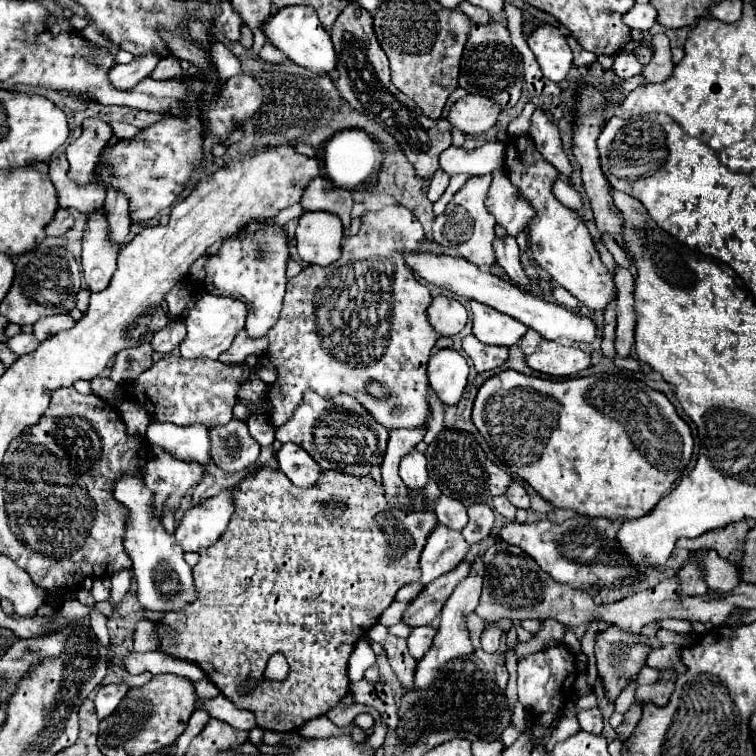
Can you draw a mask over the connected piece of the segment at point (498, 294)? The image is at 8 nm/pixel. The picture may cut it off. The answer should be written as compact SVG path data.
M417 251L417 253L405 253L405 265L409 265L409 269L417 277L425 279L427 283L443 287L443 289L447 289L447 291L451 291L451 293L455 293L459 297L489 305L489 307L493 307L493 309L497 309L497 311L521 321L529 329L535 329L545 339L557 341L557 339L565 337L565 339L569 339L573 343L587 345L587 343L593 343L595 337L597 337L597 327L595 327L593 319L575 315L575 313L567 311L565 307L561 307L557 303L547 303L547 301L535 297L533 293L517 289L517 285L513 285L513 283L509 283L505 279L499 279L497 275L493 275L493 273L489 273L485 269L479 269L477 265L471 265L463 257L433 255L433 253Z

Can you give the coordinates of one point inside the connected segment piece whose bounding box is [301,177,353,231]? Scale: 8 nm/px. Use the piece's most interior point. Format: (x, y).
(321, 195)

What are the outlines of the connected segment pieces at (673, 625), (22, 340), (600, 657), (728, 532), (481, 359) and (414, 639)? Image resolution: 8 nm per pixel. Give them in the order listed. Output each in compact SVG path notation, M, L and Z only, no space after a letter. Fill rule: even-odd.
M664 619L657 621L660 627L679 634L687 634L692 631L691 623L683 619Z
M19 333L19 335L15 335L7 341L7 347L17 355L27 355L27 353L33 353L39 347L39 341L37 341L35 335Z
M609 625L607 629L597 633L597 639L595 639L595 667L597 667L597 673L603 681L603 691L605 691L607 701L615 703L619 693L629 683L637 681L639 671L645 667L645 659L647 659L649 649L651 649L649 643L645 643L645 639L641 635L635 635L631 631L625 631L625 629L613 627L613 625Z
M737 521L737 523L731 523L723 529L703 533L695 539L681 539L681 541L677 541L677 547L687 549L687 551L715 549L721 557L725 557L727 561L737 565L741 561L741 549L743 549L743 541L745 541L747 531L749 531L749 523Z
M473 335L463 339L463 351L469 355L475 371L479 371L479 373L501 367L509 357L509 349L485 345L485 343L477 341Z
M423 625L423 627L417 627L411 631L409 635L409 653L419 661L433 645L433 637L435 637L435 629L431 625Z

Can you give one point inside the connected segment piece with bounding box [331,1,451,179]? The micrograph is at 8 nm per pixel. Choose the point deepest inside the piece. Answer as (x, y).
(362, 75)

